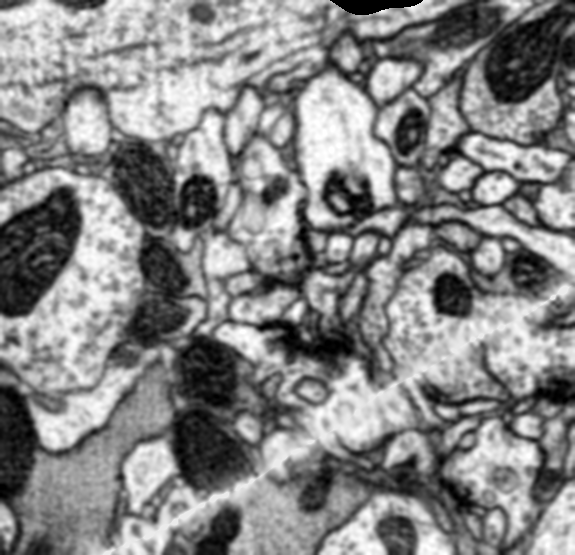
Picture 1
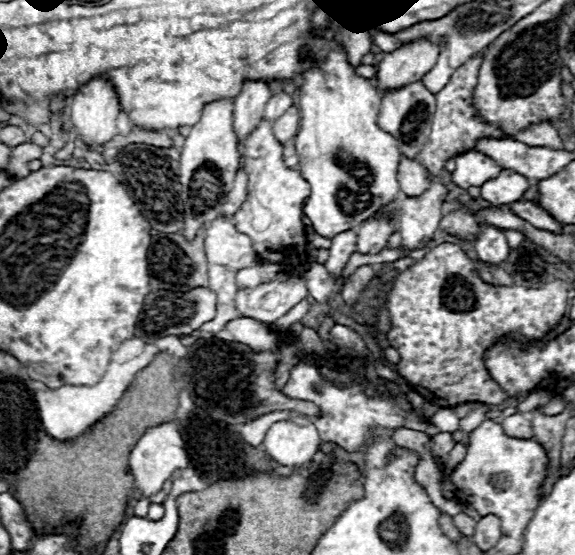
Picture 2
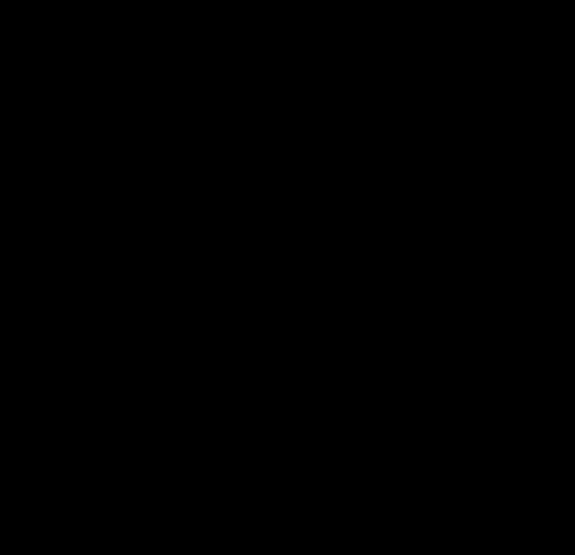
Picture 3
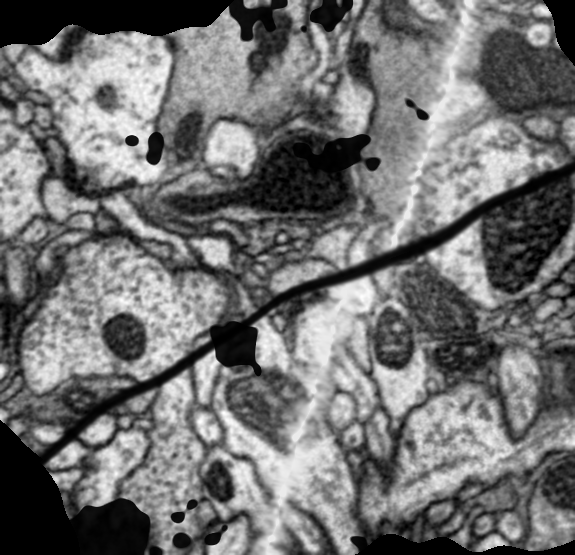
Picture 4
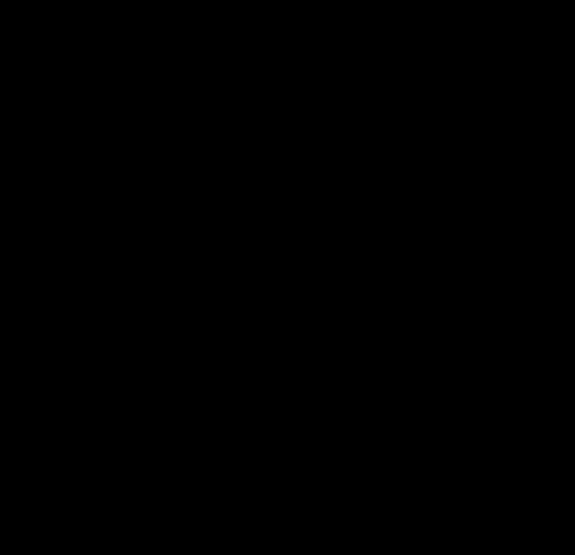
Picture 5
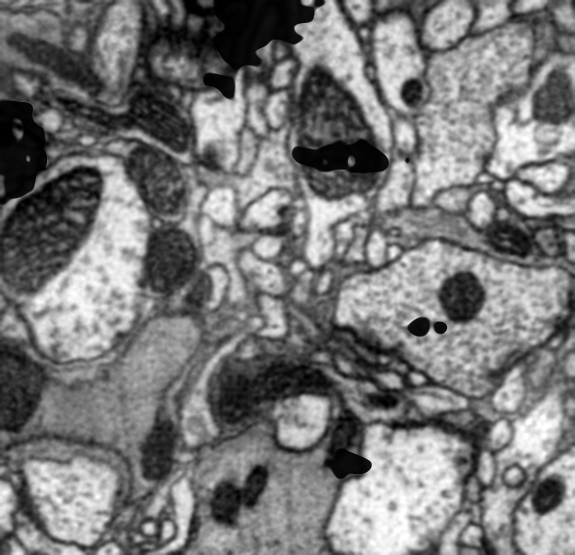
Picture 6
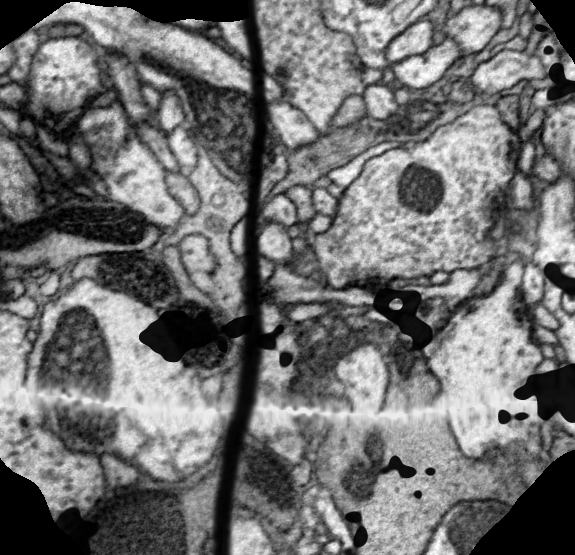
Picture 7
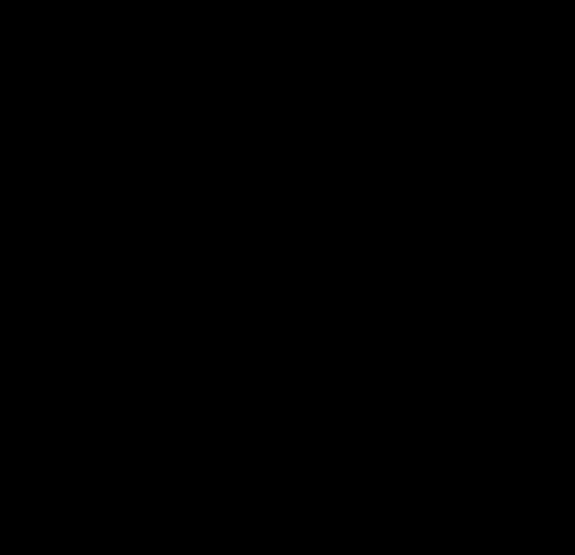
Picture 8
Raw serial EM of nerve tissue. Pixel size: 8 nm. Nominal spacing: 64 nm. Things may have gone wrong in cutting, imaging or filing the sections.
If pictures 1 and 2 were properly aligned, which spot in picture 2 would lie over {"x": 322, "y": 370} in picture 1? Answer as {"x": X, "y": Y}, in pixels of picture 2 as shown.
{"x": 327, "y": 367}

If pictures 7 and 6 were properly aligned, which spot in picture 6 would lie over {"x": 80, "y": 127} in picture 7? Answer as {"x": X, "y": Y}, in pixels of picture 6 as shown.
{"x": 207, "y": 28}

